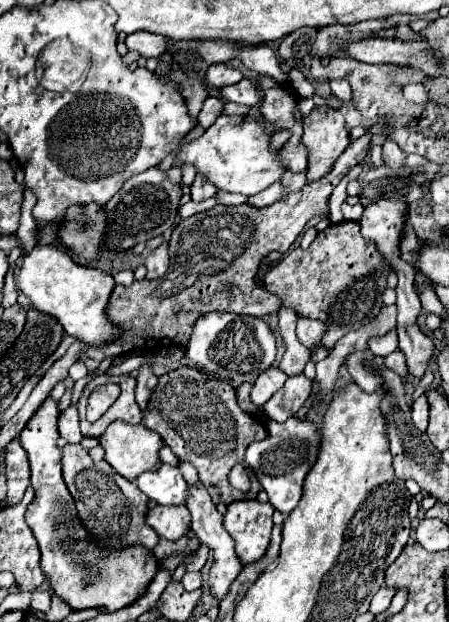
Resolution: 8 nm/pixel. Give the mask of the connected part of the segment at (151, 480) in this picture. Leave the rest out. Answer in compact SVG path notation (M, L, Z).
M161 463L159 469L141 473L133 481L149 499L157 501L159 505L181 505L185 503L187 483L181 471L173 465Z

